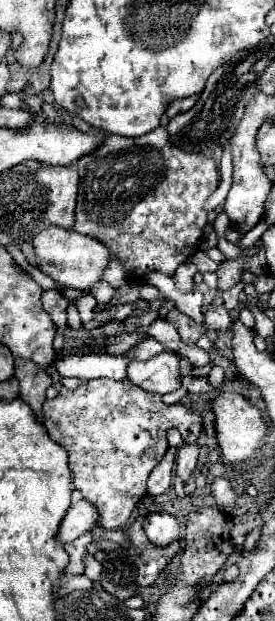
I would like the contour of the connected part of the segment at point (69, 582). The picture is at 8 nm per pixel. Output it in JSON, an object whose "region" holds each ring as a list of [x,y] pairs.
{"region":[[[66,574],[62,578],[62,588],[60,588],[60,596],[64,596],[66,592],[74,592],[74,590],[90,590],[94,588],[94,582],[90,578],[86,578],[84,574],[82,576],[72,576],[72,574]]]}

